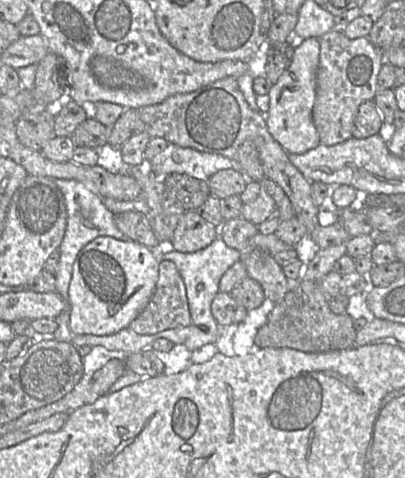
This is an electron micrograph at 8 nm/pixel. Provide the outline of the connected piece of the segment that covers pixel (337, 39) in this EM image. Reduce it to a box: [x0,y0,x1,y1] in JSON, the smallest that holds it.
[312,30,385,146]

